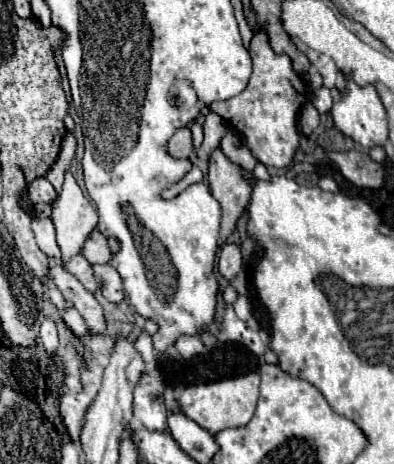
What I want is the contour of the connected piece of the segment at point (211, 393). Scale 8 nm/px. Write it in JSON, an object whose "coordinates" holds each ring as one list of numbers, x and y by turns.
{"coordinates":[[248,372,236,378,224,378,210,383,197,383,186,386,178,394,180,410,194,420,198,426,206,428,210,434,216,434,218,430,232,428,232,426,244,426,250,422,256,410,258,402,258,388,260,388,260,372]]}

